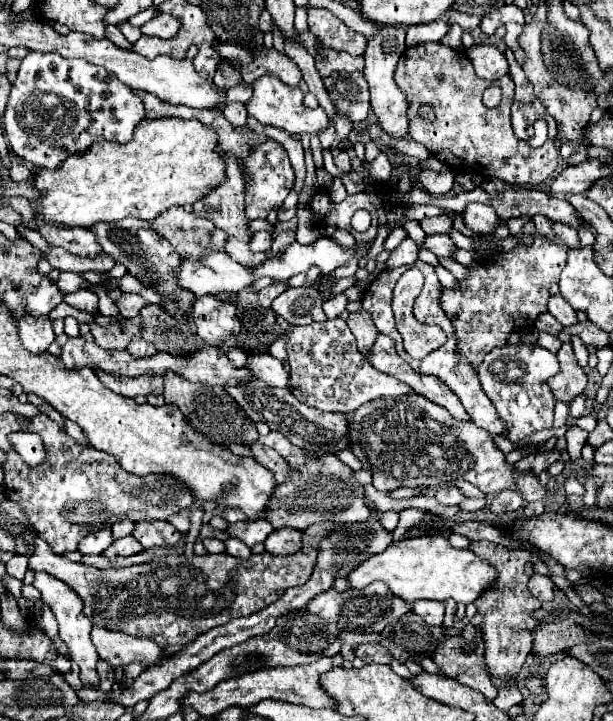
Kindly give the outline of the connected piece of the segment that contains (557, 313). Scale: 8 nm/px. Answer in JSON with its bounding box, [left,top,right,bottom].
[549,295,577,327]

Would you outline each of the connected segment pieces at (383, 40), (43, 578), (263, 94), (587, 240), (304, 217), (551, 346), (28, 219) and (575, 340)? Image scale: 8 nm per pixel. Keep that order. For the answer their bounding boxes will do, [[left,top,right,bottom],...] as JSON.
[[365,27,407,137],[33,571,99,687],[245,75,329,133],[579,224,596,247],[297,207,321,245],[537,333,561,353],[10,197,38,230],[571,335,589,368]]

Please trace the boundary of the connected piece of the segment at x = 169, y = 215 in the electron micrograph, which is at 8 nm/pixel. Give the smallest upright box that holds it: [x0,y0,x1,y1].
[151,207,225,259]

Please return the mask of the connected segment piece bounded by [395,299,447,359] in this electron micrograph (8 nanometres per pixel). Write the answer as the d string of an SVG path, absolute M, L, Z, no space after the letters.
M395 299L395 321L398 331L406 341L406 351L412 358L422 359L431 351L439 349L447 337L445 333L437 329L429 329L427 325L421 325L413 317L413 301L415 299Z

